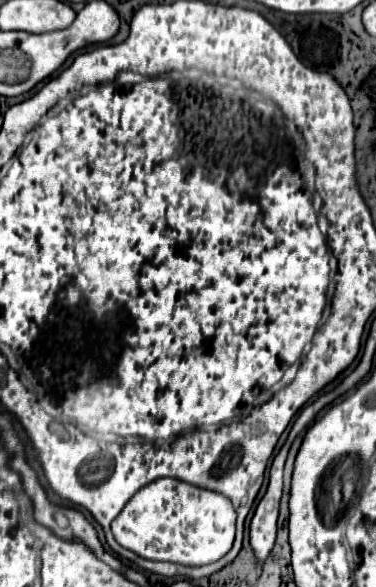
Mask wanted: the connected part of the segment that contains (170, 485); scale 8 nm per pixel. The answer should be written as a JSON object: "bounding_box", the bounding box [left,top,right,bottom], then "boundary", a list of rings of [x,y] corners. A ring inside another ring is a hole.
{"bounding_box":[112,480,236,568],"boundary":[[[156,480],[154,484],[148,484],[146,488],[142,488],[142,492],[132,496],[126,508],[112,522],[112,534],[120,546],[138,554],[140,558],[196,568],[212,564],[230,552],[234,542],[234,524],[236,512],[230,500],[226,500],[222,494],[204,488],[194,488],[190,484],[182,484],[180,480]]]}

